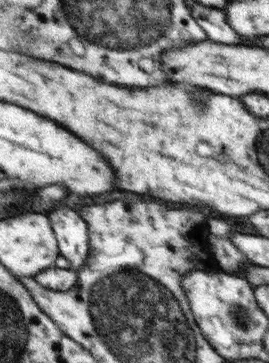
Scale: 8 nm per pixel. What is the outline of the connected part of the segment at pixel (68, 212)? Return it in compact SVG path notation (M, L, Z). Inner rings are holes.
M63 205L48 213L51 223L55 225L60 253L70 263L71 271L79 271L87 265L90 259L90 228L79 211Z

